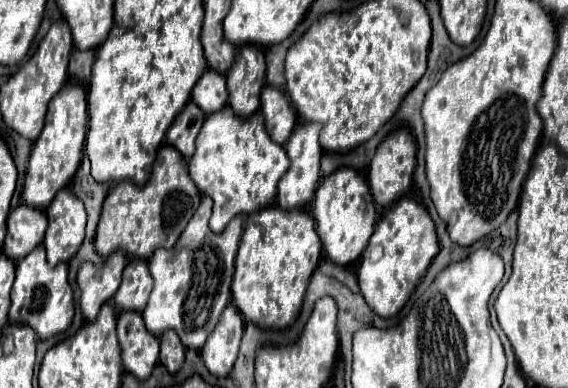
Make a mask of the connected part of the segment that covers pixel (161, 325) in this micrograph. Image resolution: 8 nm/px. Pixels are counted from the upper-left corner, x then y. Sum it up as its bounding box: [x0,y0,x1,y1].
[142,197,244,349]

